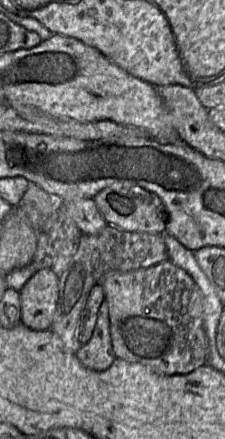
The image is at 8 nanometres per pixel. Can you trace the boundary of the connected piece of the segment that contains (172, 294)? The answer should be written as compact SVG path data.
M169 260L129 272L110 271L100 283L109 306L110 338L118 359L142 364L163 375L188 374L206 365L209 348L204 331L202 293L192 277Z

